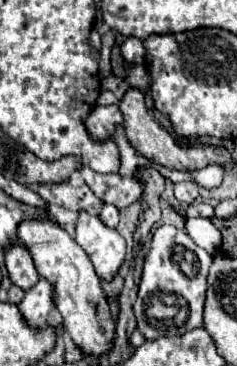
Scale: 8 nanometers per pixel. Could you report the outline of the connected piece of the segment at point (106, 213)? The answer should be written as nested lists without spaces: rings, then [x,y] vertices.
[[[105,204],[99,216],[101,216],[101,220],[103,220],[109,228],[115,228],[115,226],[119,224],[119,210],[117,210],[113,204]]]

